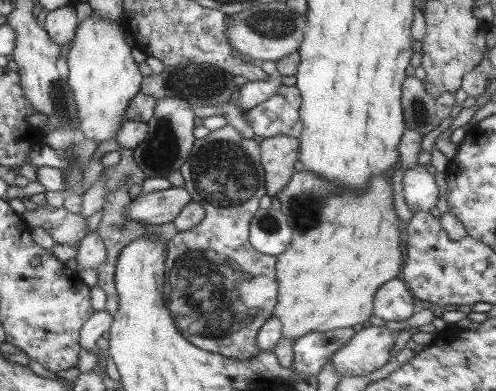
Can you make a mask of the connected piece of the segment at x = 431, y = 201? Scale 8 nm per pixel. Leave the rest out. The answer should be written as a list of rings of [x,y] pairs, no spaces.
[[[414,166],[404,173],[404,200],[414,213],[430,212],[438,204],[438,184],[425,166]]]

